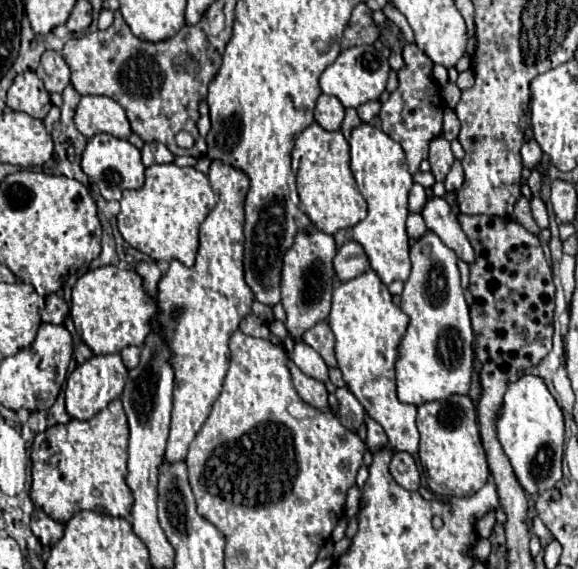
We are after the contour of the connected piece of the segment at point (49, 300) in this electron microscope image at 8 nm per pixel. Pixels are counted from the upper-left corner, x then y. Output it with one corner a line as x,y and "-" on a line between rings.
56,294
46,296
46,306
42,310
42,320
50,322
50,324
62,324
66,316
68,316
66,302
62,298
58,298

